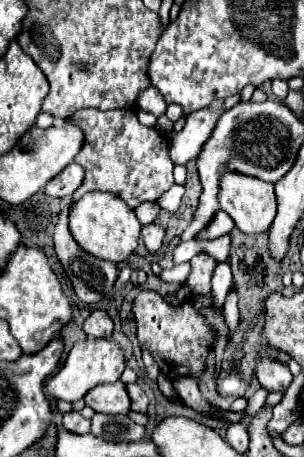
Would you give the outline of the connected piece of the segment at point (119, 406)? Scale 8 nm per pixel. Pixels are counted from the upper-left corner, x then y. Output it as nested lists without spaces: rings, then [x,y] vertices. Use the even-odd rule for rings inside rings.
[[[120,380],[114,384],[102,384],[92,388],[84,396],[84,402],[94,412],[102,412],[102,414],[128,414],[130,410],[130,398],[124,382]]]

